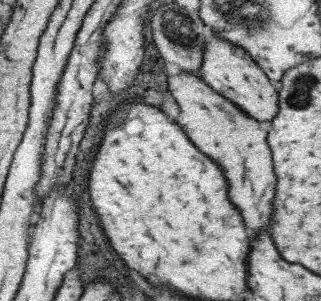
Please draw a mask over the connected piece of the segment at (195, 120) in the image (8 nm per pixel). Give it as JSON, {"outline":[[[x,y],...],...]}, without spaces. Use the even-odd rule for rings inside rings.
{"outline":[[[180,71],[179,74],[168,75],[167,81],[168,88],[180,108],[180,114],[177,118],[178,125],[184,127],[188,139],[196,148],[199,148],[200,152],[204,152],[218,166],[221,166],[229,182],[228,198],[240,208],[240,212],[246,220],[244,224],[248,228],[252,228],[254,234],[260,228],[268,228],[268,224],[270,224],[268,220],[270,220],[270,214],[272,214],[272,198],[274,198],[276,176],[274,176],[274,168],[272,168],[272,152],[266,144],[266,130],[261,130],[260,123],[255,118],[249,117],[249,114],[241,111],[241,108],[217,93],[203,77]]]}

